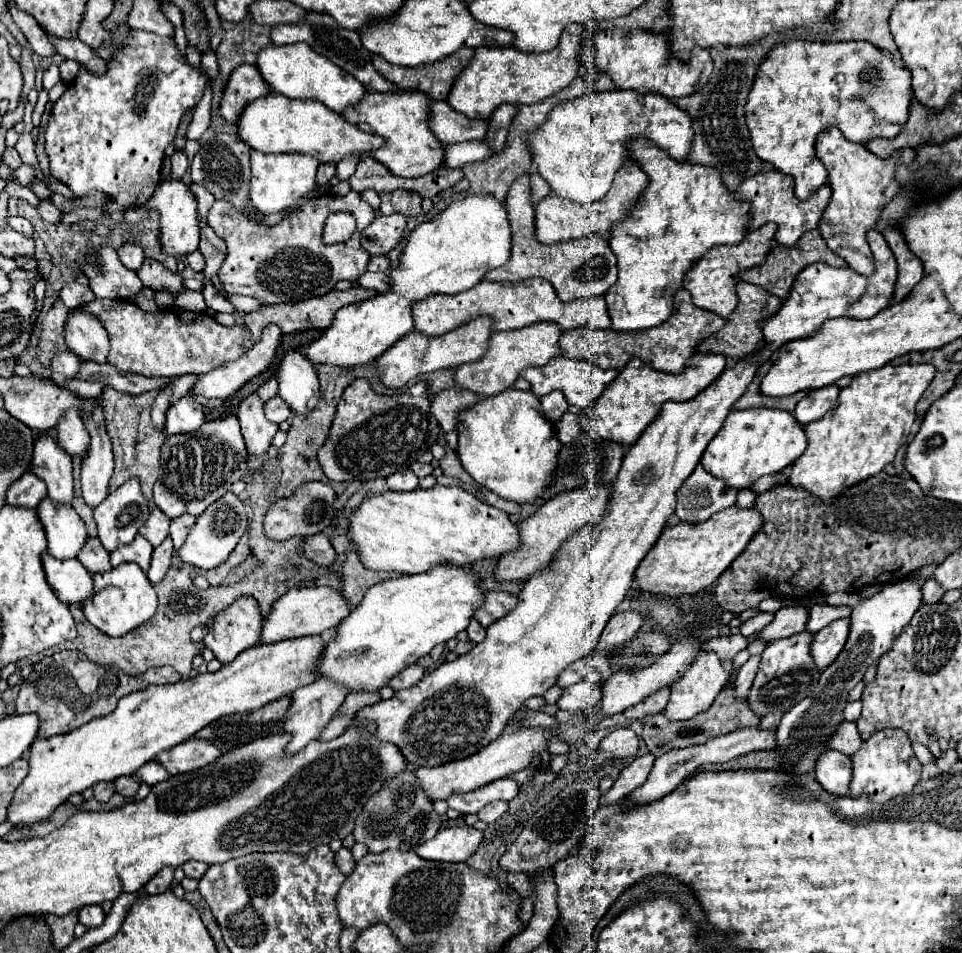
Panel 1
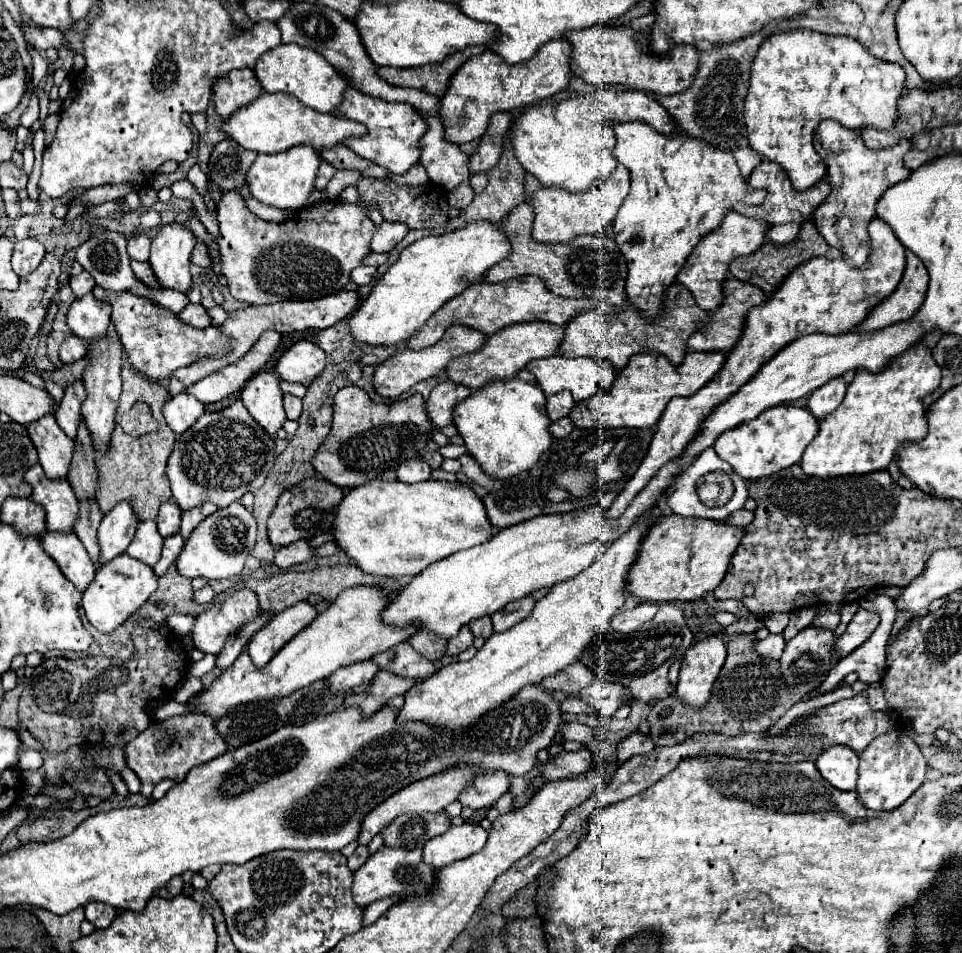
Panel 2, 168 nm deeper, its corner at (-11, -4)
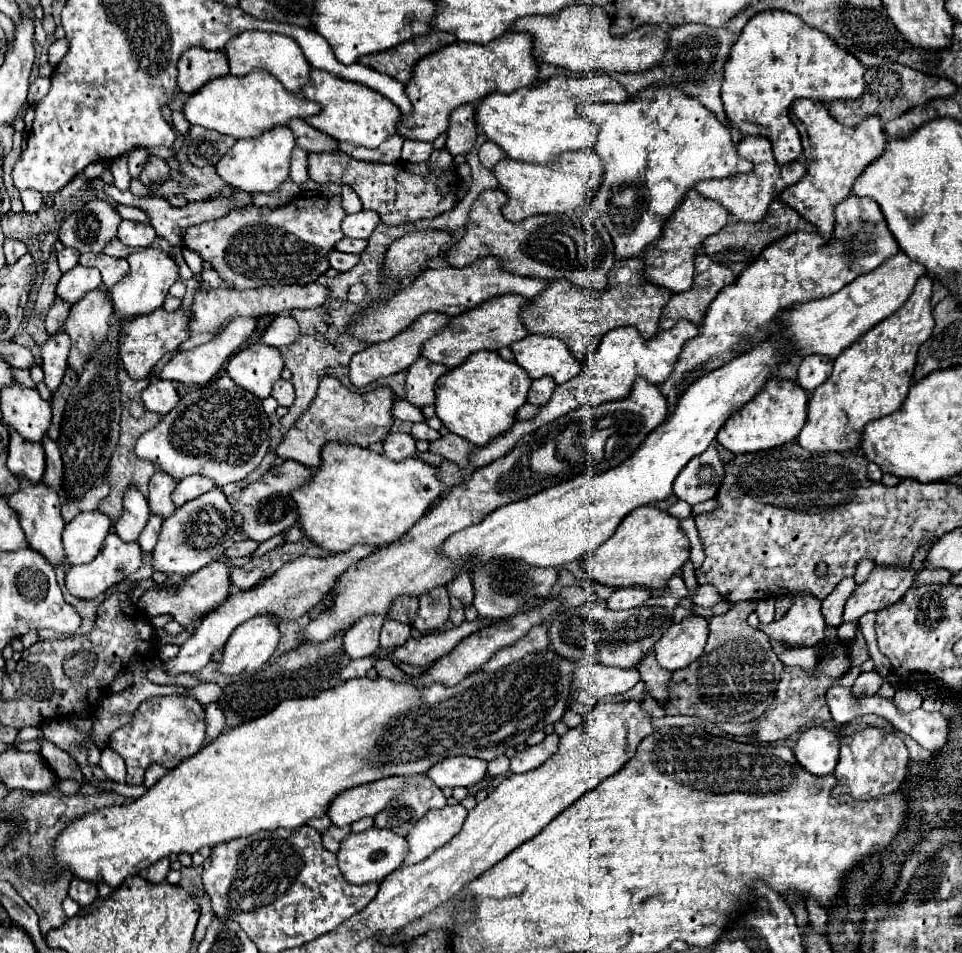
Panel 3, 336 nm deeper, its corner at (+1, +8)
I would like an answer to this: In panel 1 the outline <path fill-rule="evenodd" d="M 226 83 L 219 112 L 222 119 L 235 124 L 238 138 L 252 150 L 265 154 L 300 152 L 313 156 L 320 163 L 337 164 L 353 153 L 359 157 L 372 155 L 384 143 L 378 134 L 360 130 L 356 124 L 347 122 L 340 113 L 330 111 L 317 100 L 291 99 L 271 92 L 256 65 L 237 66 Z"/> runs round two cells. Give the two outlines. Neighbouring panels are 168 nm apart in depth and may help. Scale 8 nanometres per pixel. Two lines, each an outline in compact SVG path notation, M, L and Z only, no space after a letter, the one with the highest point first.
M241 64L228 77L227 85L219 101L222 119L236 124L241 111L247 103L264 98L271 92L267 83L261 79L256 65Z
M276 92L247 103L235 126L238 138L252 150L265 154L300 152L320 163L337 164L353 153L359 157L372 155L384 143L378 134L360 130L317 100L291 99Z

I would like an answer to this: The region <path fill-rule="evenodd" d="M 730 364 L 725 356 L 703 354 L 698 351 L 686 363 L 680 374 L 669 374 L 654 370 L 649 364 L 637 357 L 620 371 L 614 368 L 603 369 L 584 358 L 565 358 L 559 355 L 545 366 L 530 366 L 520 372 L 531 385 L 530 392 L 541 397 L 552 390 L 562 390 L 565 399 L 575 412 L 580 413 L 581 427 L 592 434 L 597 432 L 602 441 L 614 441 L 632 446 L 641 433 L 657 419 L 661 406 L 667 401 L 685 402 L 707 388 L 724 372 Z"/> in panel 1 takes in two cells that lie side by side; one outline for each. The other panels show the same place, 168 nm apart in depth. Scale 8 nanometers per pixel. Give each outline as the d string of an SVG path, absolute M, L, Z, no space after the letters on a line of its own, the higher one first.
M697 351L689 358L684 371L681 371L680 374L669 374L654 370L637 357L631 358L629 363L618 371L615 380L604 388L594 404L579 412L579 423L589 433L592 434L591 430L593 430L601 438L605 438L602 440L603 442L614 441L626 444L628 448L635 444L645 428L657 419L663 403L692 400L709 384L712 384L729 364L730 360L725 356L703 354Z
M559 355L551 359L545 366L525 368L520 372L520 377L529 381L529 385L531 385L530 392L538 397L545 396L552 390L562 390L570 407L575 412L580 412L594 404L597 397L601 396L604 388L615 380L617 374L617 369L603 369L584 358L565 358L565 356Z

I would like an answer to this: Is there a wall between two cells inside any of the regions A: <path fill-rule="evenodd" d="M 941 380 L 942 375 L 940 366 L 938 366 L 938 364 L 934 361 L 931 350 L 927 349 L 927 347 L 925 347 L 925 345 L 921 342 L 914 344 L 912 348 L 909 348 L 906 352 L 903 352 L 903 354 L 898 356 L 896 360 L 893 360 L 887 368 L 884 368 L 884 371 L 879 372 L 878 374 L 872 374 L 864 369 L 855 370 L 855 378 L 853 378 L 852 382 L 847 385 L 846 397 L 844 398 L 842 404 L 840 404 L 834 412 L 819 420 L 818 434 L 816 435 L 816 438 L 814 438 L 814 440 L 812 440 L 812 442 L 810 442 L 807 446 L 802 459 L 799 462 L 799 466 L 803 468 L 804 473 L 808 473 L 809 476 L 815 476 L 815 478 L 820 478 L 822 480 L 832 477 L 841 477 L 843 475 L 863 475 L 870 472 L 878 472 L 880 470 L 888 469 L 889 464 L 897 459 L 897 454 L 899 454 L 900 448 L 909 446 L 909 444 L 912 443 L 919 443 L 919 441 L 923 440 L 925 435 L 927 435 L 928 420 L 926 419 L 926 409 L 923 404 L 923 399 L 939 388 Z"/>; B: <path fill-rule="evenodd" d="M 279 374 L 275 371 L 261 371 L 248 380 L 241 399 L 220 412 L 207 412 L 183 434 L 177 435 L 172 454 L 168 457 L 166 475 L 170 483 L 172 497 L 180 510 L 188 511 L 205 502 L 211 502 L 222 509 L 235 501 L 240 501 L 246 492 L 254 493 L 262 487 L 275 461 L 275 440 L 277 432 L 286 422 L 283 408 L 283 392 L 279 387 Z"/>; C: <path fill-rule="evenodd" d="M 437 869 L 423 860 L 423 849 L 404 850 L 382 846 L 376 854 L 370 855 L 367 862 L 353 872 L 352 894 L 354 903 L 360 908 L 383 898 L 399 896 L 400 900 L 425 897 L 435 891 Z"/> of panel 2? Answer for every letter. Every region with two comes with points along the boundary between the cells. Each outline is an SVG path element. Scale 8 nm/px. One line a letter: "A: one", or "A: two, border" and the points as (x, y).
A: one
B: two, border (241, 398), (243, 406), (251, 417), (273, 439)
C: one

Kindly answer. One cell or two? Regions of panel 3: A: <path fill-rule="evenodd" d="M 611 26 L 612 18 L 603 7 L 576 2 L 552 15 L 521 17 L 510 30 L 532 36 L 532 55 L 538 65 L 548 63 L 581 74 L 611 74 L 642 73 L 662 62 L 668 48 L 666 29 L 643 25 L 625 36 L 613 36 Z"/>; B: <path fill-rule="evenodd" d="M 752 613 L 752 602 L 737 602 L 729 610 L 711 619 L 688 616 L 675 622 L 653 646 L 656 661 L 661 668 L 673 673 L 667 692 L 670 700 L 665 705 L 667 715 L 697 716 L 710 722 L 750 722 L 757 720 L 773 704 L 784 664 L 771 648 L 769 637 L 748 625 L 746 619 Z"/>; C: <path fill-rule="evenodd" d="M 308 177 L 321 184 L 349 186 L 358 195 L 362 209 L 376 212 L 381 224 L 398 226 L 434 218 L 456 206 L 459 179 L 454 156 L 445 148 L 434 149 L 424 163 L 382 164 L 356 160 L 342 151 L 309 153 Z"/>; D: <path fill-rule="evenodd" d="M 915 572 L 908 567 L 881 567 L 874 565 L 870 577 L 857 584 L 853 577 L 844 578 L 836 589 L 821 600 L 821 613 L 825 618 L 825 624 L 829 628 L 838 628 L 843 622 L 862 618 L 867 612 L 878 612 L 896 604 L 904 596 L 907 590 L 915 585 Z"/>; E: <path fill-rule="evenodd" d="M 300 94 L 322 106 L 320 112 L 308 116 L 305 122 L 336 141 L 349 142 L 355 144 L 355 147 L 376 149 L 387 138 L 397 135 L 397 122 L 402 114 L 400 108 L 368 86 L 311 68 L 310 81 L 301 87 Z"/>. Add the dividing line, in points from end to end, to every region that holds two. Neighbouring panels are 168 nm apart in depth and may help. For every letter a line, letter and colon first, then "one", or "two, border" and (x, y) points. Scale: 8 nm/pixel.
A: one
B: two, border (709, 619), (707, 640), (700, 654), (685, 667), (673, 673)
C: one
D: two, border (857, 584), (845, 601), (840, 617), (843, 621)
E: one

